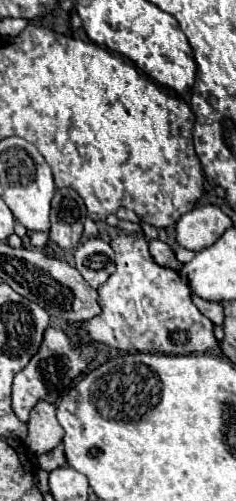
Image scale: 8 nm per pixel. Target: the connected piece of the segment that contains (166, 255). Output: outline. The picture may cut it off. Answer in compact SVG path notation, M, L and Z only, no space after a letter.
M151 240L149 242L149 252L151 252L151 256L155 258L155 262L159 266L167 266L167 268L173 268L173 270L179 270L181 268L181 262L177 260L177 256L169 248L169 244L165 244L161 240Z

